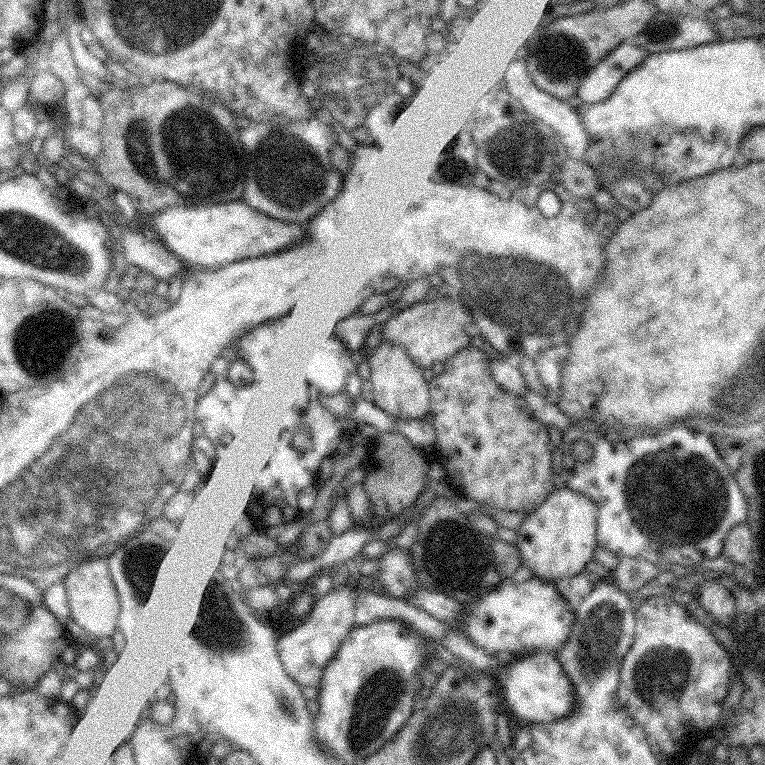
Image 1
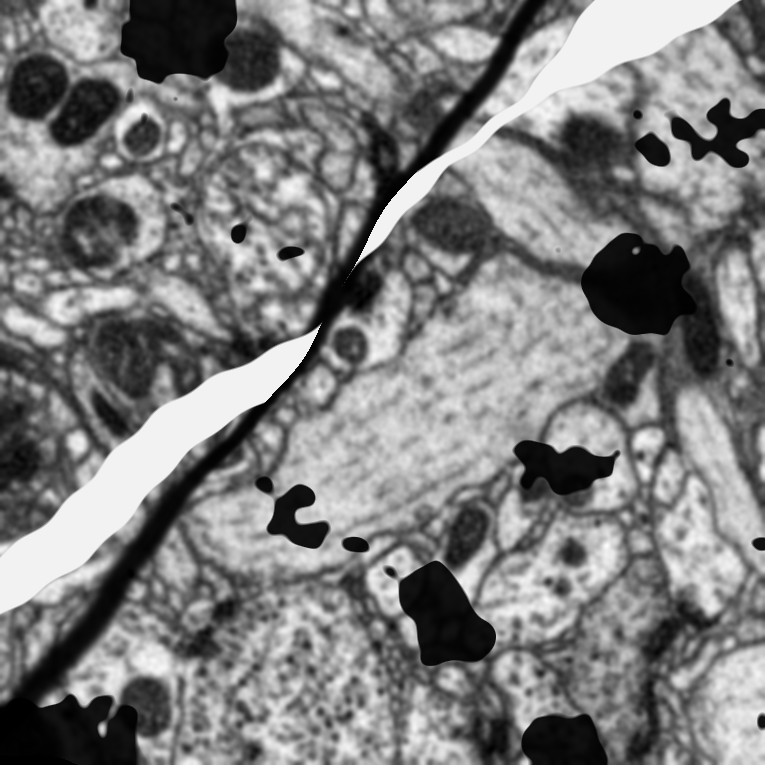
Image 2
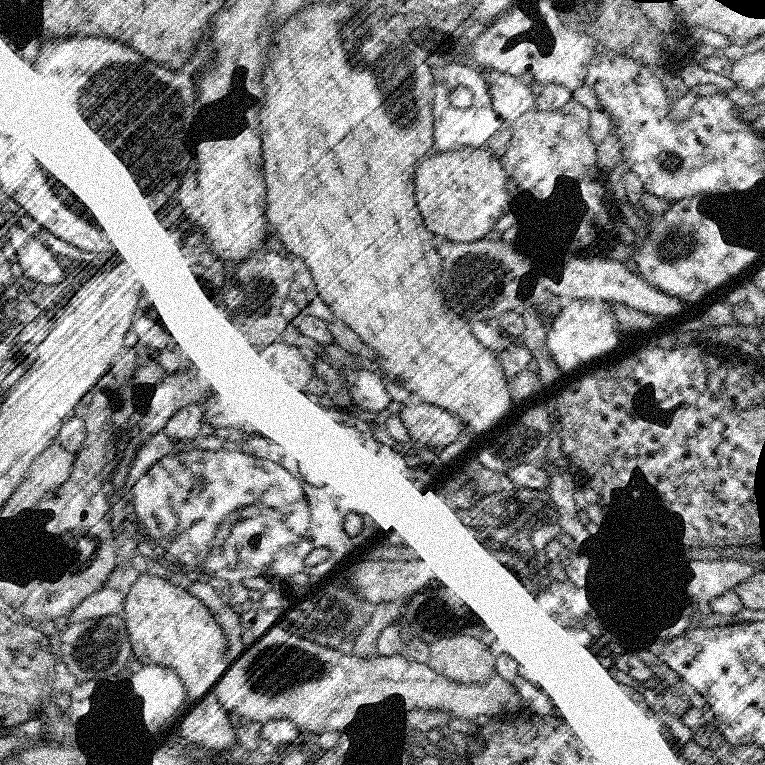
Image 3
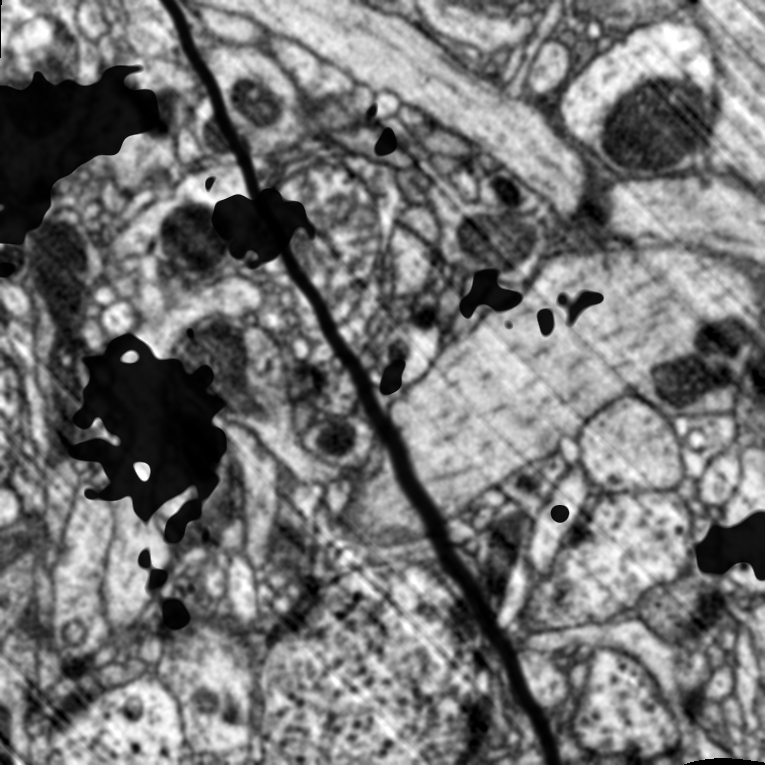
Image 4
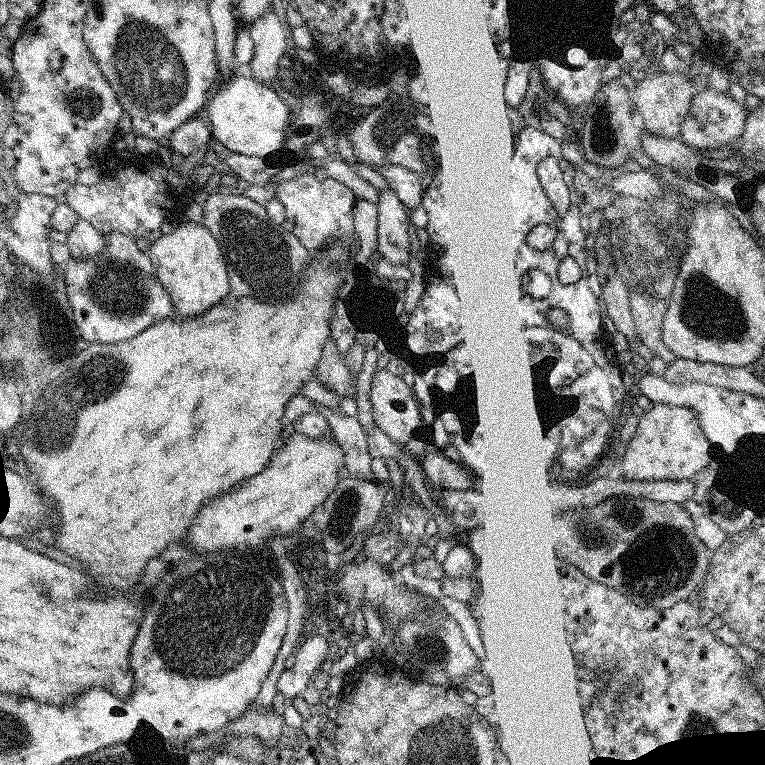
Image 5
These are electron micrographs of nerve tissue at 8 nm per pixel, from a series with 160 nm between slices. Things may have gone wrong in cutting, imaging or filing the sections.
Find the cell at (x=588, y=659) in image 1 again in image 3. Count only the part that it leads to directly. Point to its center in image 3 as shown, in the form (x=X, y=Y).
(x=707, y=246)

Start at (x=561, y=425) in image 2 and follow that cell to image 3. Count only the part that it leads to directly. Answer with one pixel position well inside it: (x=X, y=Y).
(x=461, y=194)

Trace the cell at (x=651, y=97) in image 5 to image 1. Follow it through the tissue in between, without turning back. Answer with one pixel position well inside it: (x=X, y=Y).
(x=93, y=602)

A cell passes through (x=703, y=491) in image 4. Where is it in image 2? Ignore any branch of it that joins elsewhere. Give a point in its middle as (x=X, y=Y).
(x=670, y=477)

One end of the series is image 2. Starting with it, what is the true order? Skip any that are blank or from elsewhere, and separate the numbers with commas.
2, 4, 3, 5, 1

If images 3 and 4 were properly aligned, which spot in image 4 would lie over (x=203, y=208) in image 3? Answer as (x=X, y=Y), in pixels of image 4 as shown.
(x=574, y=195)

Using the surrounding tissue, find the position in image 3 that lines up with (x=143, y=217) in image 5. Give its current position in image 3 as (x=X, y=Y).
(x=533, y=176)

